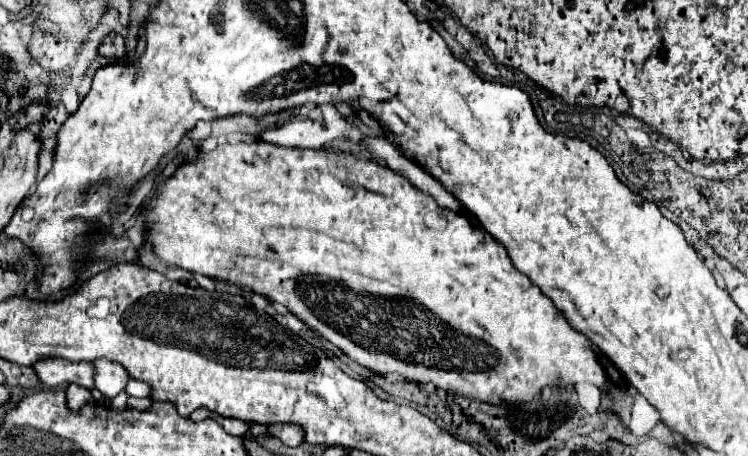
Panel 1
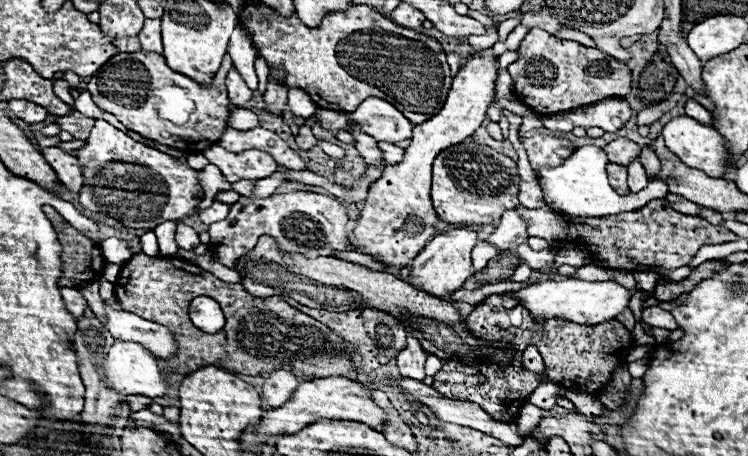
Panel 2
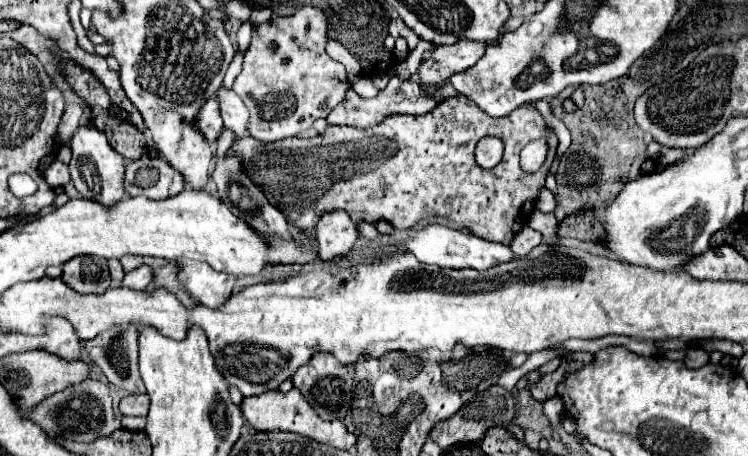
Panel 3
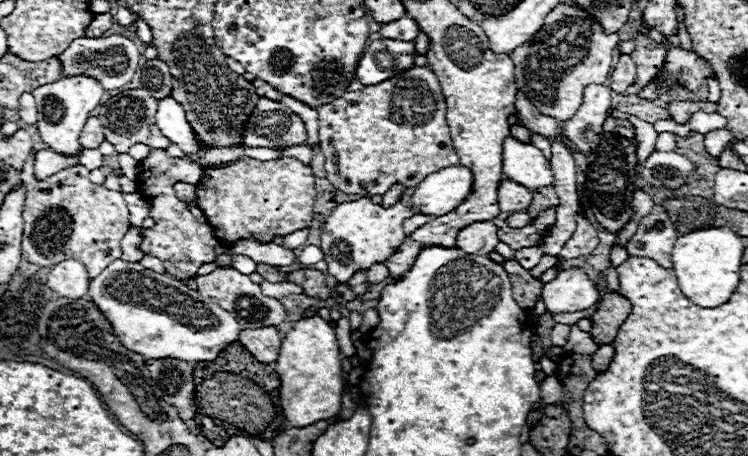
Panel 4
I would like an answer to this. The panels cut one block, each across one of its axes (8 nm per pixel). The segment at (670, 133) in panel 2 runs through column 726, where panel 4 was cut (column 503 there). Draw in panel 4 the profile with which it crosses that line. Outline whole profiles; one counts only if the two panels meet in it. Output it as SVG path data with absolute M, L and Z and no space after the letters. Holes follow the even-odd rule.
M514 138L504 140L502 172L508 180L518 182L532 192L544 186L554 186L556 180L544 154L536 146L522 144Z

